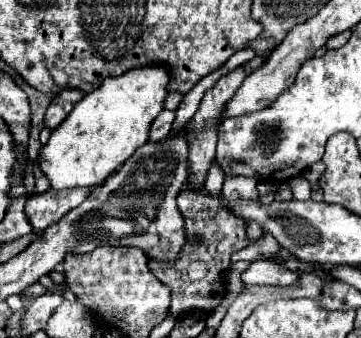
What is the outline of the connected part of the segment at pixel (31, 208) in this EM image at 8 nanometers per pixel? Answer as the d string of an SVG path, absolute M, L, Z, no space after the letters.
M63 189L61 193L41 193L33 195L25 203L25 215L31 223L31 227L39 233L47 229L49 225L57 223L65 213L69 213L73 207L83 203L93 189Z

